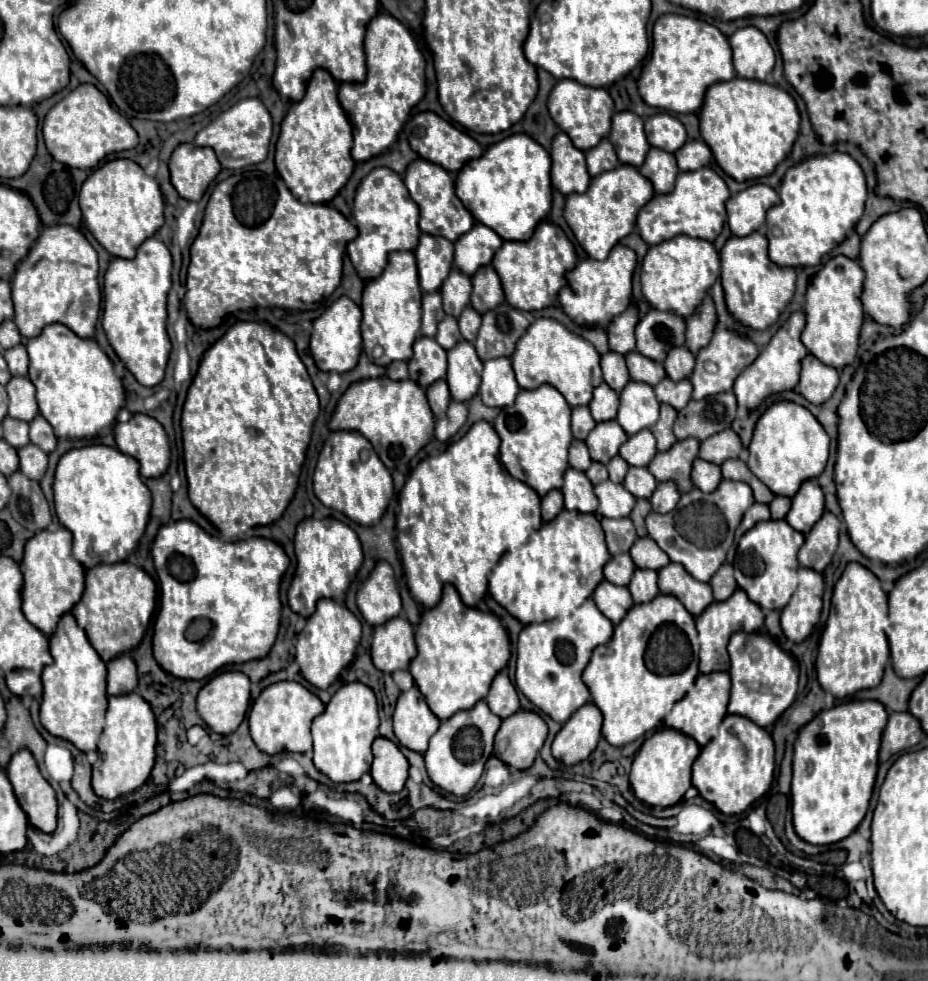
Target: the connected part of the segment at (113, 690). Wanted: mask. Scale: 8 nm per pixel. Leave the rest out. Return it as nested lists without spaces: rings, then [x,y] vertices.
[[[122,654],[108,664],[108,694],[110,696],[130,694],[134,692],[136,684],[138,684],[136,664],[128,654]]]

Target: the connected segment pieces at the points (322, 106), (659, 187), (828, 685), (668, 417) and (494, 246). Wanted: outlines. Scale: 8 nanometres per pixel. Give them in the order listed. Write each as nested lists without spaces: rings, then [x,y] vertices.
[[[316,70],[308,82],[306,96],[292,104],[286,118],[282,120],[280,138],[276,142],[276,168],[282,180],[286,180],[286,186],[290,188],[292,196],[304,204],[328,204],[338,190],[348,182],[354,160],[350,156],[352,148],[352,124],[346,118],[342,106],[338,104],[338,84],[326,70]]]
[[[650,148],[642,168],[638,168],[646,180],[652,182],[656,192],[670,192],[674,188],[674,180],[678,170],[678,164],[670,152],[664,152],[660,148]]]
[[[850,562],[834,586],[830,616],[815,659],[816,674],[822,690],[830,692],[834,698],[846,698],[858,690],[878,686],[888,658],[892,664],[888,642],[890,630],[892,622],[888,594],[882,590],[880,580],[862,564]]]
[[[662,404],[660,406],[660,418],[658,422],[650,428],[654,432],[654,438],[658,442],[658,450],[660,452],[666,452],[674,442],[676,442],[676,436],[672,432],[672,426],[674,426],[674,420],[676,420],[676,410],[670,408],[668,404]]]
[[[476,222],[470,232],[460,236],[456,242],[454,268],[466,272],[466,276],[474,276],[474,272],[482,264],[490,264],[494,252],[502,246],[502,238],[484,224]]]

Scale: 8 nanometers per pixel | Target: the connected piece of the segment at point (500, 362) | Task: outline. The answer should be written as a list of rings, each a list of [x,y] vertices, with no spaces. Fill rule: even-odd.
[[[494,358],[484,362],[480,398],[486,406],[508,408],[510,404],[514,404],[518,392],[520,386],[514,378],[510,358]]]

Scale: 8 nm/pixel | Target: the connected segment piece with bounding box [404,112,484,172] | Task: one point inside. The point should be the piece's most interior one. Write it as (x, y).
(434, 139)

